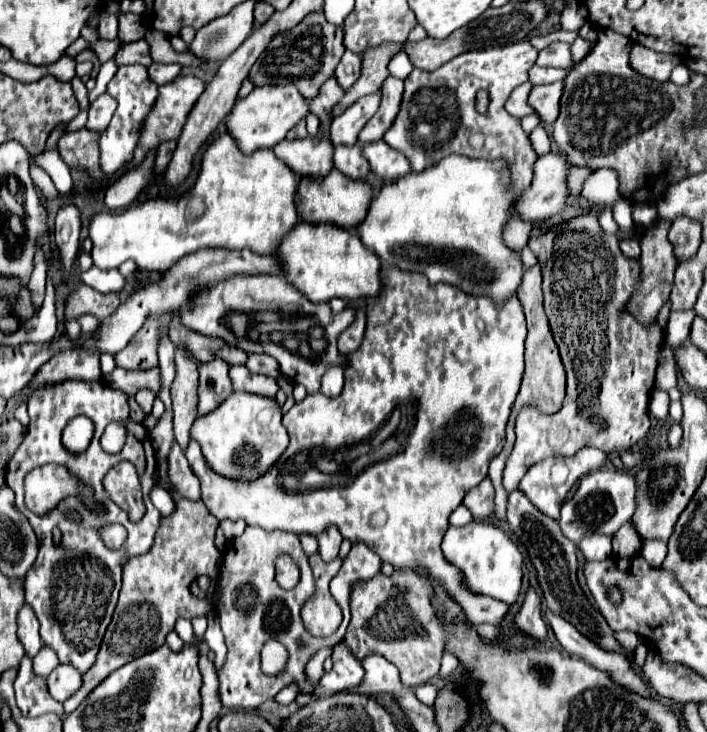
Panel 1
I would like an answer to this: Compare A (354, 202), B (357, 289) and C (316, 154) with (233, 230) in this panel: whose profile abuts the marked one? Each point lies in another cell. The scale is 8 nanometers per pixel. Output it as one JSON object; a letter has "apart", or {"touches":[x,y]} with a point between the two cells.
{"A":{"touches":[297,199]},"B":{"touches":[288,235]},"C":{"touches":[286,163]}}

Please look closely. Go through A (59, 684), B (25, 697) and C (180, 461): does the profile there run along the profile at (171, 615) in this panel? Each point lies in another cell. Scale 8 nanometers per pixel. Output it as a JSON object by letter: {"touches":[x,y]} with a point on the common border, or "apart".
{"A":{"touches":[76,689]},"B":{"touches":[63,709]},"C":{"touches":[185,498]}}

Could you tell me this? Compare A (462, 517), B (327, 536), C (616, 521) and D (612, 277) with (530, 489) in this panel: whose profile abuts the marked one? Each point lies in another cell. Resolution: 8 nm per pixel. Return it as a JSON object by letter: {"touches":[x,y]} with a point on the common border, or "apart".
{"A":"apart","B":"apart","C":{"touches":[575,486]},"D":{"touches":[564,456]}}

